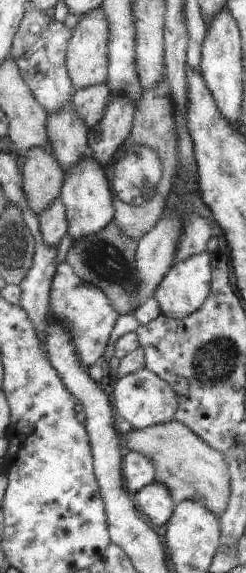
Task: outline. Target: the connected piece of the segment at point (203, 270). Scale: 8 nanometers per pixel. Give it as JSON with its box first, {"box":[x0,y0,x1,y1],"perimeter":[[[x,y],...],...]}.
{"box":[153,251,211,319],"perimeter":[[[207,251],[198,253],[187,261],[177,263],[158,287],[153,298],[159,302],[166,316],[173,319],[185,319],[203,309],[204,304],[207,303],[211,280],[210,254]]]}

